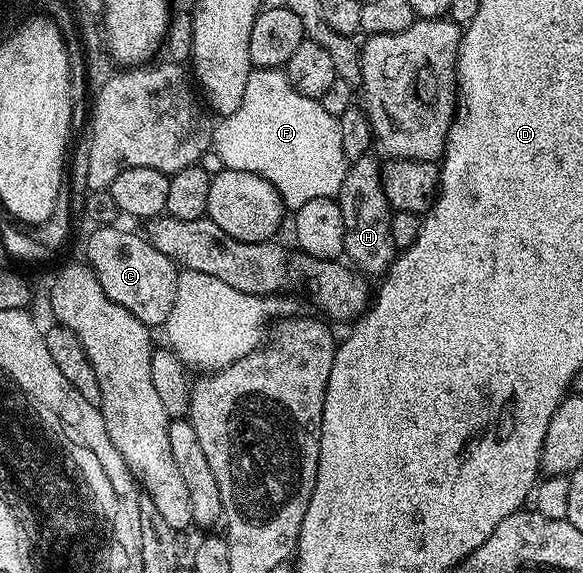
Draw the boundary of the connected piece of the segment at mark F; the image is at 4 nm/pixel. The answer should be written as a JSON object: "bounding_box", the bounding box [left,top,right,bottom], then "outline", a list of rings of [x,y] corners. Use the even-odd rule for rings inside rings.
{"bounding_box":[212,68,347,212],"outline":[[[253,68],[247,78],[243,102],[237,112],[222,117],[213,128],[212,153],[217,153],[220,165],[239,172],[257,173],[278,190],[284,205],[295,212],[307,200],[337,198],[347,169],[343,139],[339,136],[339,120],[326,112],[321,101],[303,96],[291,84],[284,69]]]}

